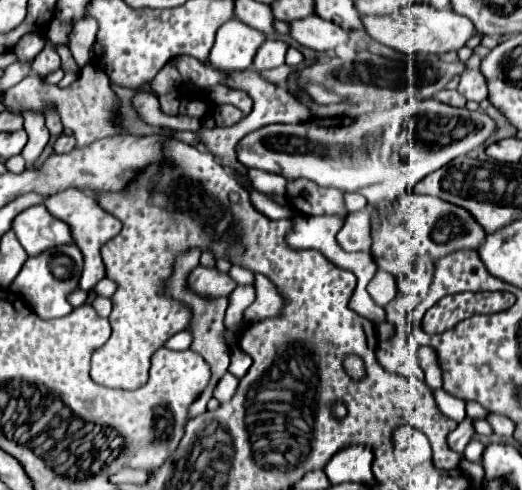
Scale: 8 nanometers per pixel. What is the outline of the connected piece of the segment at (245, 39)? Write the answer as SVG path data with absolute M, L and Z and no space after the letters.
M232 19L216 33L216 43L206 63L218 71L246 71L264 41L266 37L260 31L252 31L246 23Z

